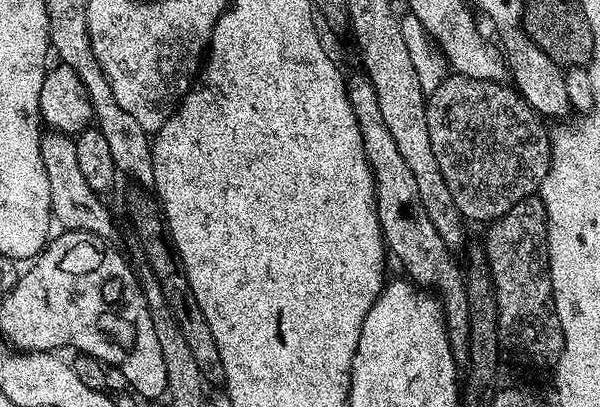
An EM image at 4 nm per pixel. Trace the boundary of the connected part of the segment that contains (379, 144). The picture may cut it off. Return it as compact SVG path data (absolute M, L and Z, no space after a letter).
M359 72L347 83L349 104L356 117L357 128L361 132L361 140L365 148L365 156L371 165L375 177L375 203L379 212L379 223L383 229L383 240L386 249L403 265L408 279L422 284L428 291L434 292L443 304L443 319L449 336L449 348L453 352L456 363L467 361L469 352L469 300L464 271L455 263L452 247L441 240L437 228L433 228L433 220L429 220L429 212L421 205L421 196L417 192L417 180L413 172L405 164L401 152L397 152L397 144L389 128L385 128L385 116L381 116L381 107L377 104L377 92L366 74Z

